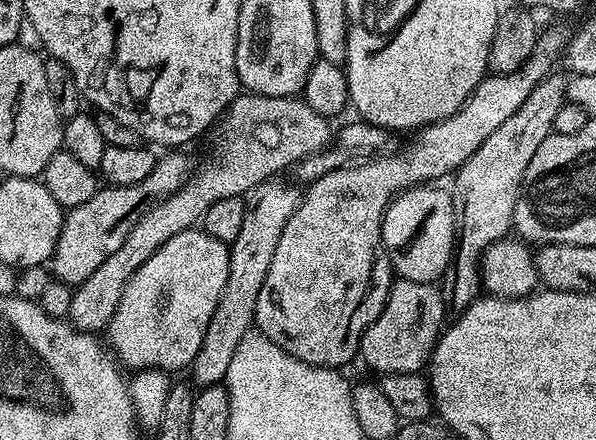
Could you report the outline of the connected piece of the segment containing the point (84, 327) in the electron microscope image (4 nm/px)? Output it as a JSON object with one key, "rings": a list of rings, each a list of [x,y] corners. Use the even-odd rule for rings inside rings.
{"rings":[[[239,94],[220,121],[218,148],[198,168],[196,165],[195,171],[175,194],[155,205],[131,226],[127,242],[123,242],[91,278],[73,288],[68,323],[81,332],[100,333],[100,328],[102,331],[115,314],[119,298],[123,298],[123,290],[135,270],[139,270],[163,242],[171,242],[175,234],[183,234],[183,230],[194,227],[219,198],[244,197],[245,192],[252,193],[265,181],[284,173],[281,172],[284,168],[292,169],[303,158],[329,147],[335,136],[329,124],[330,121],[315,114],[303,98]]]}

